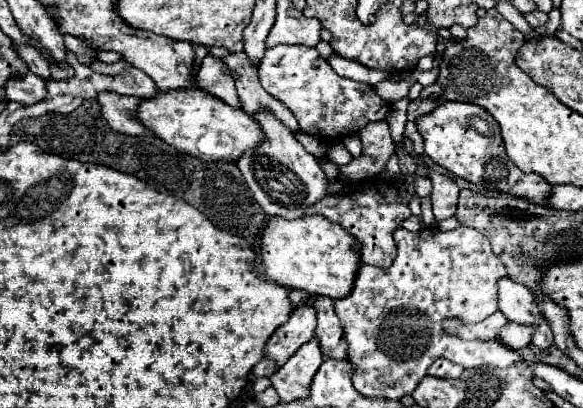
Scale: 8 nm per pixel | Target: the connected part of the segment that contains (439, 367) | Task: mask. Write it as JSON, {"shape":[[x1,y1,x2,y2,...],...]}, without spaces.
{"shape":[[444,358,436,360,432,368,428,368,428,376,434,376,434,378,460,378,460,374,462,374,462,368]]}

